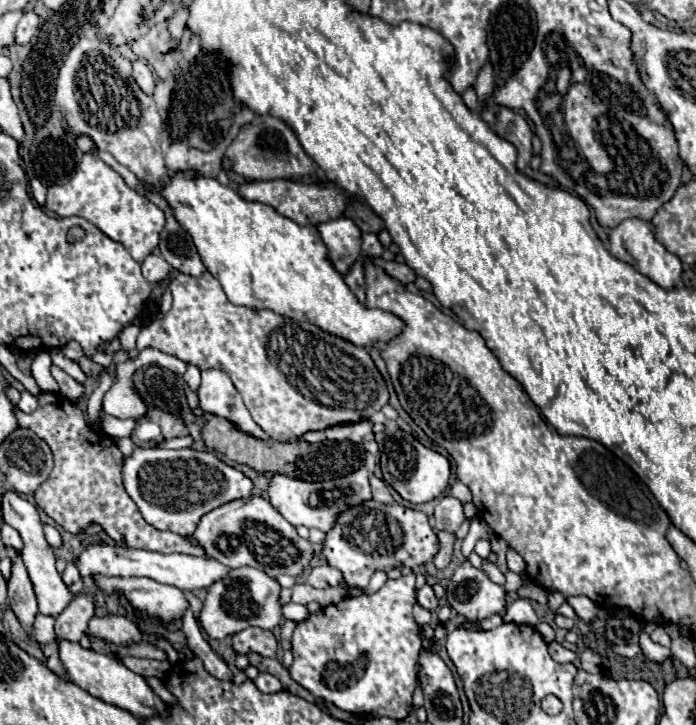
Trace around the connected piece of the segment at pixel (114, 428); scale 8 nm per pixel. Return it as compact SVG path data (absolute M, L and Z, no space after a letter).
M106 413L100 415L100 425L102 425L102 431L108 433L108 437L112 437L114 441L116 439L122 439L122 437L128 437L136 425L134 419L116 419L116 417L108 417Z

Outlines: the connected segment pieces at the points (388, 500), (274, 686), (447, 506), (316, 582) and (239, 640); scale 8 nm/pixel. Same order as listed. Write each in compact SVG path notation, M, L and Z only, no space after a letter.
M372 477L370 485L372 485L372 495L374 495L374 499L378 503L384 503L384 505L392 505L394 503L394 497L390 495L390 489L388 489L388 485L384 481Z
M260 673L254 683L256 683L256 687L262 693L278 693L278 691L282 691L282 683L274 675L270 675L270 673Z
M444 495L434 511L434 519L436 519L436 529L456 533L464 521L462 503L452 495Z
M318 565L310 571L308 579L306 579L312 587L316 589L326 589L326 587L336 587L342 583L342 573L338 569L332 569L330 565Z
M248 627L232 637L232 647L240 655L248 653L258 653L262 657L276 657L278 651L278 641L272 631L260 629L260 627Z

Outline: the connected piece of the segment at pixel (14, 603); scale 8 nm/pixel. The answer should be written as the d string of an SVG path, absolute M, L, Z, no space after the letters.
M20 555L12 559L12 575L8 579L8 605L20 619L26 633L32 633L32 623L38 613L38 607L36 607L36 595L32 589L32 581L28 579L28 571Z

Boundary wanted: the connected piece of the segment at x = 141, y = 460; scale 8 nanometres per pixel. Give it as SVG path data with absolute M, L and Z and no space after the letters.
M136 447L134 453L124 459L124 485L146 523L178 535L192 535L204 513L210 513L212 509L236 499L248 499L254 487L244 473L222 463L212 453L156 447Z

